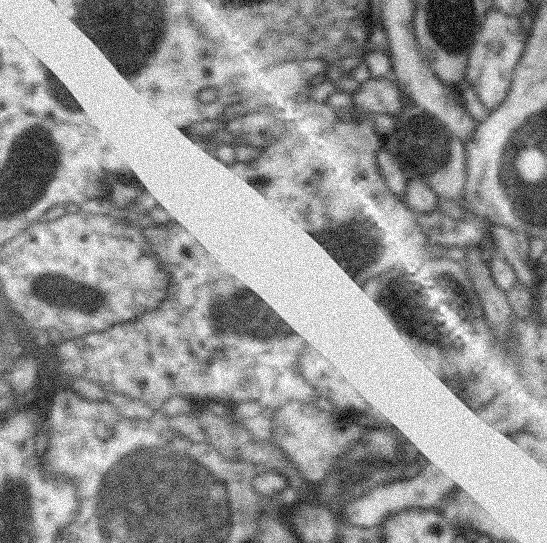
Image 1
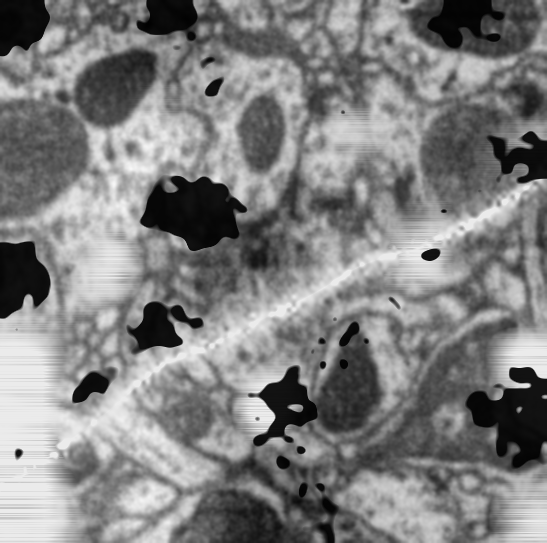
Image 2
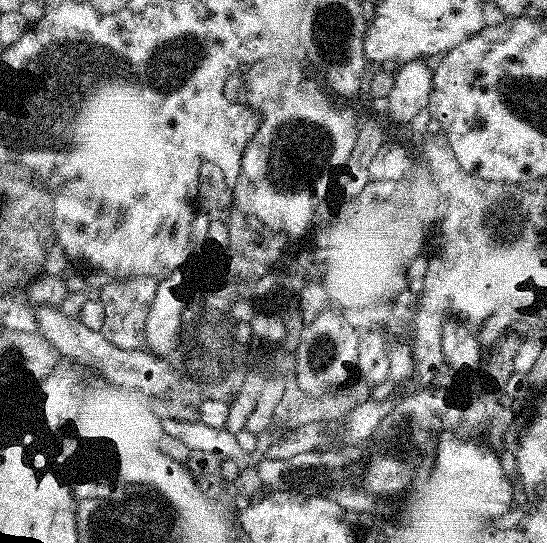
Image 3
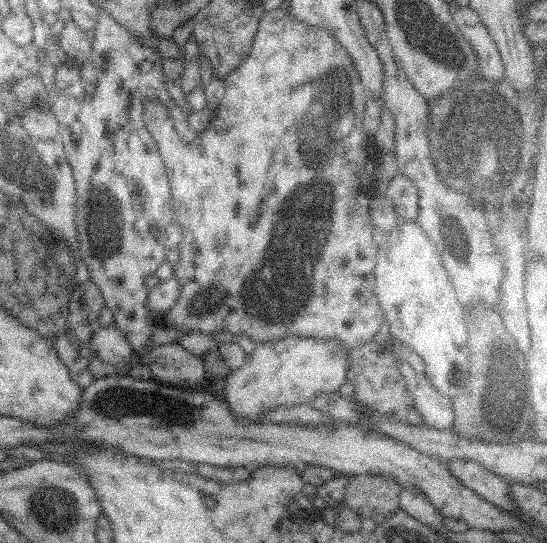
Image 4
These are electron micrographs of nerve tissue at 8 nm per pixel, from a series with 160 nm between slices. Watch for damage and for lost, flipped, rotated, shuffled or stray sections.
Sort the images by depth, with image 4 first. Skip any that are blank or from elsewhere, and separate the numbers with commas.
4, 1, 2, 3

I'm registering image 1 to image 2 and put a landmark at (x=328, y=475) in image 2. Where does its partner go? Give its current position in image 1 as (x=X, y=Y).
(x=507, y=278)

